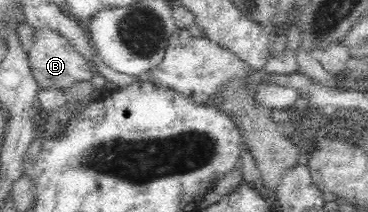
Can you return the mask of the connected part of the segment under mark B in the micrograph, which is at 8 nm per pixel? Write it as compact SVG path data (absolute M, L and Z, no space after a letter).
M49 26L34 28L27 53L32 74L35 76L39 88L59 87L67 89L76 82L90 81L95 73L95 69L88 60L68 43L68 39L62 36L58 30Z

